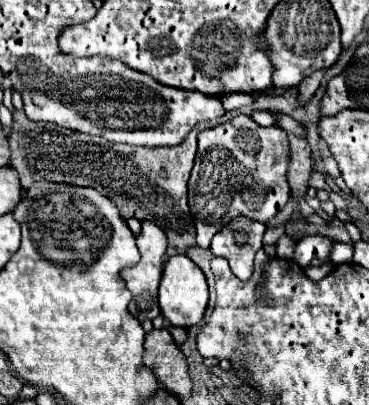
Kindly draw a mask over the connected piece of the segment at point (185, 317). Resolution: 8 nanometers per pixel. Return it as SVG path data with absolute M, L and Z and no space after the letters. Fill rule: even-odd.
M184 254L170 256L166 260L166 264L164 264L164 272L162 272L162 280L160 280L162 316L172 326L190 328L190 326L194 326L194 324L198 324L202 320L206 306L208 306L206 276L200 272L200 268L196 268L196 264L192 260L188 260L188 256L184 256Z

